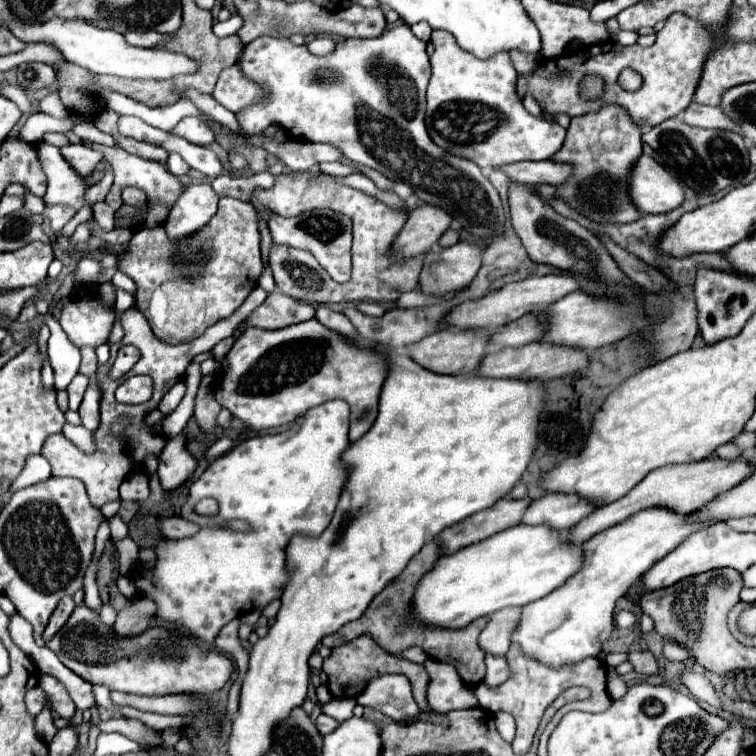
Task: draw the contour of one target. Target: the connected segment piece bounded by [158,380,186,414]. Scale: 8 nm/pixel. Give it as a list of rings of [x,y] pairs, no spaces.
[[[180,380],[180,382],[162,398],[158,410],[160,410],[162,414],[170,414],[170,412],[180,404],[180,400],[184,398],[184,394],[186,394],[186,382]]]

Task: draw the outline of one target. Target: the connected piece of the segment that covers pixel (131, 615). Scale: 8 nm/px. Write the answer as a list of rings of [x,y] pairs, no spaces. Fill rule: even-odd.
[[[134,596],[130,606],[118,612],[116,622],[112,624],[112,632],[118,638],[136,638],[140,632],[148,628],[148,620],[154,616],[156,608],[144,596]]]

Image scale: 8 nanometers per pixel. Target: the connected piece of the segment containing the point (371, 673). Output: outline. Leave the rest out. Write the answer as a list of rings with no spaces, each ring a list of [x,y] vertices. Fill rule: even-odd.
[[[362,634],[362,636],[358,636],[358,638],[350,640],[350,642],[334,648],[330,658],[324,660],[324,668],[322,670],[328,674],[328,688],[330,688],[334,698],[354,698],[354,696],[358,696],[374,676],[384,676],[386,672],[388,674],[402,674],[402,676],[406,676],[410,680],[412,692],[414,692],[414,698],[416,698],[418,706],[424,712],[432,712],[428,708],[428,704],[426,704],[428,674],[426,674],[424,666],[416,664],[416,662],[410,662],[406,658],[382,652],[382,648],[378,644],[374,644],[374,640],[370,636],[366,636],[366,634]]]

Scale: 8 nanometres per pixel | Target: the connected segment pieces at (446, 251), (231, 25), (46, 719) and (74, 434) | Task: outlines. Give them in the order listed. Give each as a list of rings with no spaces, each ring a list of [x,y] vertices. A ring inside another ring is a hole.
[[[458,242],[450,248],[442,248],[442,250],[430,250],[424,256],[424,266],[420,272],[420,292],[422,294],[430,294],[430,296],[444,296],[446,292],[456,292],[464,286],[468,286],[476,272],[480,270],[480,262],[482,262],[482,248],[476,244],[468,244],[468,242]]]
[[[234,14],[234,16],[228,18],[226,22],[216,22],[216,24],[214,24],[214,32],[216,32],[220,38],[224,38],[224,36],[236,34],[240,26],[242,26],[242,18],[240,18],[238,14]]]
[[[46,702],[44,710],[36,716],[36,732],[44,742],[50,742],[56,734],[56,726],[52,722],[52,714],[50,714],[50,704]]]
[[[64,426],[62,434],[76,444],[82,452],[94,452],[94,434],[90,430],[86,430],[84,426]]]

